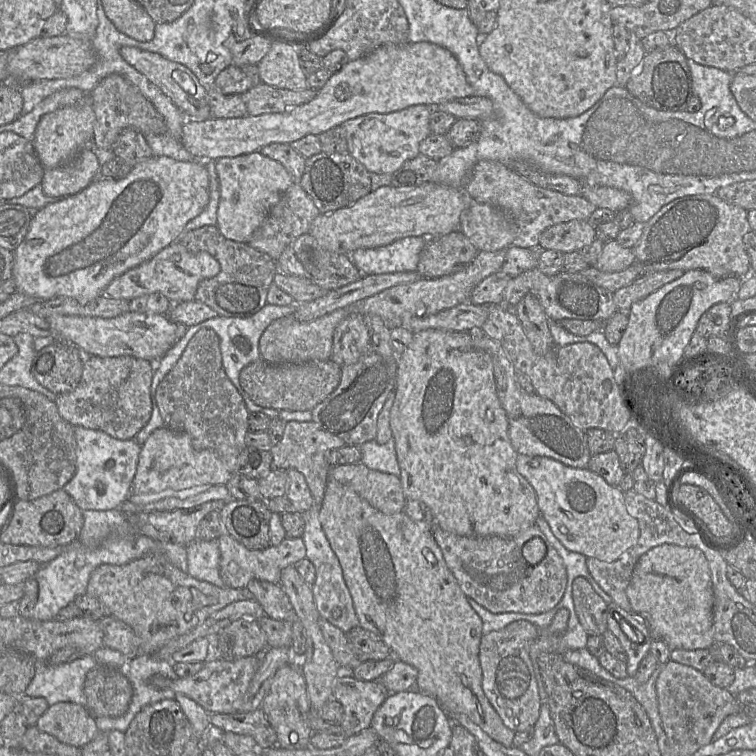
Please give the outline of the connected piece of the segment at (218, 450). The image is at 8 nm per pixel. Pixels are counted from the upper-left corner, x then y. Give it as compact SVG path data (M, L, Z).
M201 328L188 342L173 369L159 383L156 404L166 427L188 434L195 449L213 451L228 471L237 473L237 458L246 447L249 410L222 365L217 334Z

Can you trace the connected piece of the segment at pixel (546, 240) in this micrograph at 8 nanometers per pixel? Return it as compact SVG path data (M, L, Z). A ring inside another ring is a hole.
M572 220L544 230L539 236L538 248L562 253L580 251L595 238L596 230L587 220Z

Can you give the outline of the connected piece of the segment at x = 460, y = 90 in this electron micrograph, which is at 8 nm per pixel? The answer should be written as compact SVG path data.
M425 41L387 44L376 48L362 58L348 61L341 70L331 75L327 83L317 91L316 97L306 104L293 107L285 112L259 116L210 118L204 121L187 119L182 126L180 142L195 159L217 161L223 157L236 157L260 151L262 147L271 143L291 144L307 135L319 136L347 120L369 113L386 114L419 104L434 108L443 102L473 95L474 89L468 83L459 61L446 48Z

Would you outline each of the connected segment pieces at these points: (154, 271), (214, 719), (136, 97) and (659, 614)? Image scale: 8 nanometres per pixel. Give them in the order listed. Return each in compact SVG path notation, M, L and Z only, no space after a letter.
M174 242L149 260L115 278L103 293L110 298L128 301L152 293L161 293L174 304L191 301L195 299L199 283L202 280L216 276L219 271L219 262L209 253L193 253L181 244Z
M260 707L245 713L212 713L210 723L224 732L248 735L254 738L258 750L277 746L277 735Z
M119 74L105 77L90 92L90 96L95 114L94 147L98 149L112 149L118 136L126 129L136 130L144 136L166 132L163 116L137 87Z
M661 544L648 550L638 559L626 594L633 610L647 623L652 639L664 641L670 650L709 649L714 643L712 577L708 560L699 548Z

